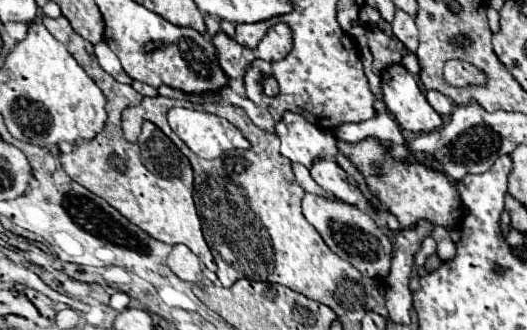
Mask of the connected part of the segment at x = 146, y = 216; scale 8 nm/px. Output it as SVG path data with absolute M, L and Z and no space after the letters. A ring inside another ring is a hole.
M44 17L46 29L68 47L68 51L74 55L78 65L96 81L96 85L106 95L106 113L108 121L102 133L98 133L90 141L90 149L76 149L68 155L60 155L64 171L80 185L84 185L94 195L102 197L106 203L110 203L116 211L120 211L130 223L140 227L144 233L148 233L152 239L158 239L168 245L184 243L192 249L192 253L198 255L198 259L210 269L216 271L214 257L204 241L200 217L194 207L194 171L190 161L180 153L180 149L154 125L154 133L142 133L140 145L128 143L122 135L122 111L130 105L140 105L144 99L138 91L132 89L132 85L118 83L112 75L108 75L94 55L92 43L82 39L66 21L66 17Z

